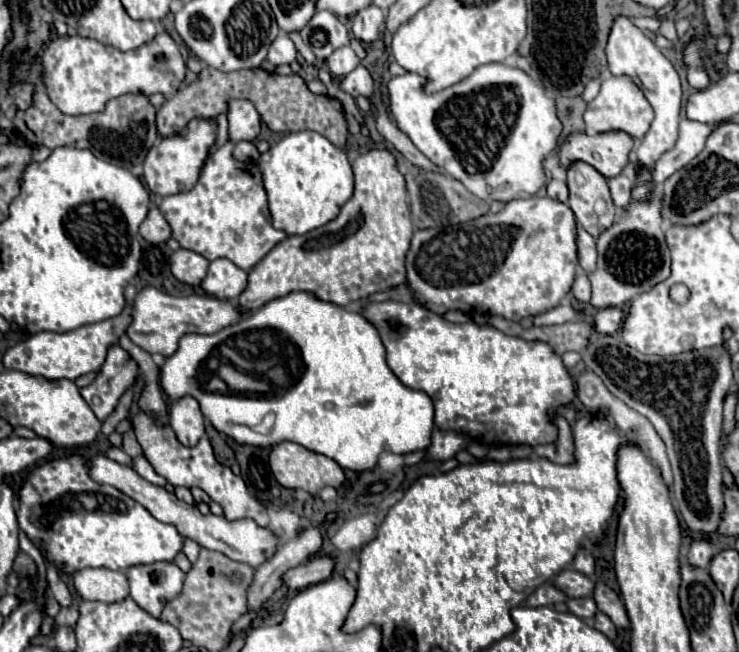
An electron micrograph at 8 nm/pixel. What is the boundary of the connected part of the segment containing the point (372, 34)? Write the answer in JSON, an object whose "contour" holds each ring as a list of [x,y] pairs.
{"contour":[[[368,6],[356,14],[354,24],[352,24],[352,32],[358,40],[370,44],[370,42],[378,40],[384,20],[386,20],[386,16],[378,6]]]}

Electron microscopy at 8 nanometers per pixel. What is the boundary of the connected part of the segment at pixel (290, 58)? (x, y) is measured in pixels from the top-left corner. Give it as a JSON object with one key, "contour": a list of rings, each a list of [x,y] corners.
{"contour":[[[280,32],[274,40],[274,44],[270,44],[270,50],[268,50],[268,60],[274,64],[274,66],[280,66],[280,64],[292,64],[296,60],[296,48],[294,48],[294,42],[284,34]]]}

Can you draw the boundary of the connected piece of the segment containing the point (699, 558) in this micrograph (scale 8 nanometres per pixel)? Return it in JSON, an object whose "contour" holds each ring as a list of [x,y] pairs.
{"contour":[[[698,540],[698,542],[690,544],[686,560],[688,560],[688,564],[694,564],[696,568],[708,568],[712,556],[714,556],[712,546],[706,540]]]}

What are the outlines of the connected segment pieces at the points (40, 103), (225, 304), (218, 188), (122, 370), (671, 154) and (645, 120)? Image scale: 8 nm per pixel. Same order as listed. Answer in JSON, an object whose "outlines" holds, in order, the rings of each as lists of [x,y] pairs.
{"outlines":[[[[42,86],[34,90],[34,104],[26,110],[18,110],[14,118],[16,130],[32,144],[32,146],[48,146],[50,150],[58,146],[72,148],[88,148],[94,156],[116,164],[116,166],[136,166],[142,164],[146,152],[158,142],[156,132],[156,108],[142,94],[126,94],[108,102],[104,112],[90,114],[88,118],[66,118],[56,106],[52,106]]],[[[148,286],[138,292],[134,300],[134,314],[132,314],[132,324],[128,326],[126,334],[128,338],[138,344],[142,350],[148,354],[162,354],[170,356],[178,348],[178,340],[188,334],[188,332],[198,332],[198,334],[214,334],[220,332],[226,326],[236,324],[244,314],[238,312],[234,302],[230,300],[218,300],[214,296],[170,296],[166,292],[156,290],[154,286]]],[[[230,100],[228,122],[228,142],[206,160],[196,186],[190,192],[166,196],[158,208],[172,226],[172,238],[176,238],[182,248],[194,250],[208,260],[228,258],[248,272],[286,238],[286,232],[276,230],[270,222],[266,190],[258,166],[254,162],[238,162],[232,156],[236,142],[255,139],[259,135],[260,114],[248,100]]],[[[112,346],[108,350],[108,358],[100,370],[100,376],[90,386],[82,388],[80,394],[88,402],[96,418],[102,422],[114,412],[120,396],[134,384],[136,376],[136,362],[128,356],[126,350]]],[[[684,118],[680,122],[680,138],[676,142],[676,146],[672,150],[668,150],[654,168],[654,182],[662,184],[670,174],[674,174],[676,170],[684,168],[690,160],[694,160],[704,144],[706,144],[706,136],[712,132],[712,128],[708,124],[698,124],[694,120]]],[[[612,74],[602,80],[598,96],[588,104],[588,110],[584,114],[586,128],[590,132],[598,134],[606,130],[624,130],[632,138],[642,138],[650,128],[652,118],[654,118],[654,112],[646,96],[642,96],[642,90],[630,80],[630,76],[612,76]]]]}

